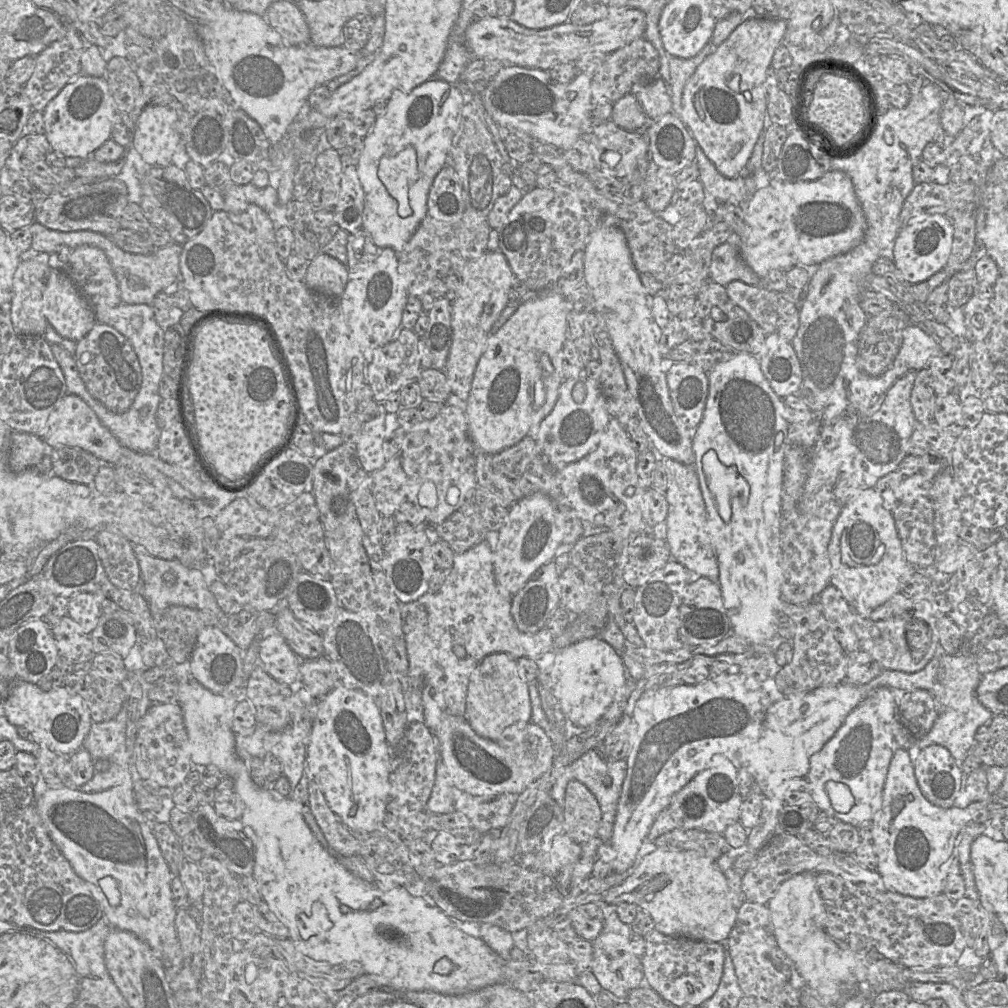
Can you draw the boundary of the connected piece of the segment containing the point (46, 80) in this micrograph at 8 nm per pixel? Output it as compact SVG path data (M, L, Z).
M68 27L64 38L51 43L35 59L35 69L30 79L24 84L26 95L33 110L41 111L60 92L60 90L74 77L81 74L80 60L86 48L86 42L80 34Z

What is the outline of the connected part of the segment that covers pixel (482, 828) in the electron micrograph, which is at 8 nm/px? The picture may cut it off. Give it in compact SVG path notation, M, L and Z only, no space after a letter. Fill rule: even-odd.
M458 792L454 810L464 814L483 835L489 830L501 830L510 816L519 794L497 793L489 795L472 795Z

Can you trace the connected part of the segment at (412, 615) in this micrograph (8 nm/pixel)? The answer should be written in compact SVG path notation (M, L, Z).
M488 538L465 552L457 553L449 575L438 591L427 592L400 607L410 681L421 691L423 687L429 687L434 693L434 700L450 715L465 716L470 676L487 655L503 652L514 659L527 657L536 661L545 653L553 651L555 637L546 627L533 634L521 632L517 628L511 615L511 596L497 582L493 559L494 552Z

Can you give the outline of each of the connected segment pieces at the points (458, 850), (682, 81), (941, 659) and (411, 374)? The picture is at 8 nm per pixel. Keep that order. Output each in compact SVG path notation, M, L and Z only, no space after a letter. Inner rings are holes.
M429 829L425 838L431 844L439 865L447 865L473 859L473 847L469 847L452 834Z
M710 40L701 52L693 58L670 58L670 78L668 88L672 99L672 112L678 117L681 116L683 89L687 81L712 50L713 46Z
M940 654L935 655L920 671L907 673L898 670L883 670L883 672L866 685L858 686L865 697L880 687L887 687L898 694L903 691L928 690L933 696L939 698L939 715L931 730L923 737L917 739L919 749L932 744L946 747L953 758L961 763L969 753L975 742L975 734L981 725L988 724L993 717L978 699L977 686L982 674L978 671L974 659L966 654Z
M401 327L392 341L375 349L371 362L366 365L366 382L377 403L383 403L390 394L397 393L407 384L417 381L422 370L419 340L413 330Z

